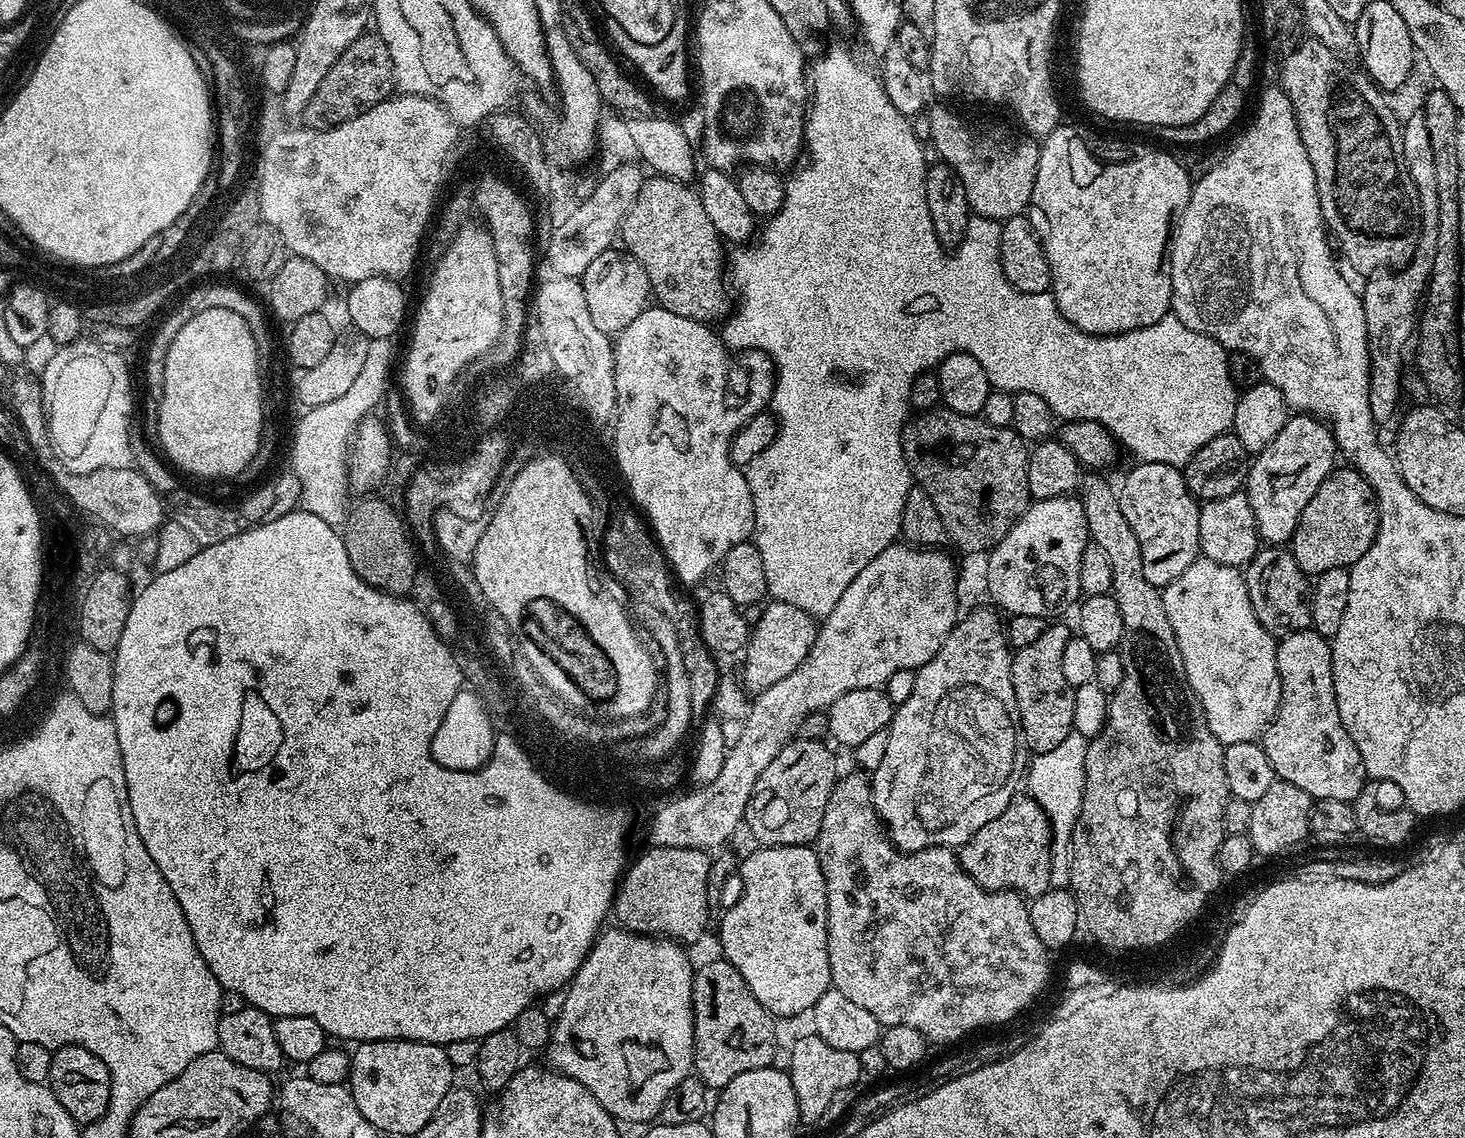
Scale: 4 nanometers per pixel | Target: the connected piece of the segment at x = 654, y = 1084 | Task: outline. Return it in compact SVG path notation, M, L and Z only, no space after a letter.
M619 926L605 927L596 941L592 943L592 948L586 954L582 966L572 976L566 991L563 993L564 1001L560 1004L560 1013L555 1013L552 1026L552 1038L548 1041L546 1055L547 1063L557 1072L564 1076L574 1078L574 1082L582 1082L598 1102L616 1120L625 1120L626 1122L652 1122L657 1119L664 1111L666 1098L693 1071L694 1061L694 1006L692 1005L692 991L694 990L694 963L688 957L689 949L685 945L667 938L659 936L641 936L638 932L630 932L627 928Z

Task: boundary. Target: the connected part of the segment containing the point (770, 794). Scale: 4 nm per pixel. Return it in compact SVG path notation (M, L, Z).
M793 738L781 748L778 758L762 770L758 782L754 782L754 790L750 794L748 809L744 812L746 828L752 831L752 836L760 846L771 846L781 844L790 846L791 844L811 845L820 833L822 826L822 814L826 814L826 802L830 802L830 794L838 779L836 772L836 760L832 757L832 752L827 748L824 740L801 740Z

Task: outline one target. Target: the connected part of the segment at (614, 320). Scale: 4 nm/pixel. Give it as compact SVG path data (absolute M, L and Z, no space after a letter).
M611 248L598 254L587 266L580 281L594 326L609 336L619 335L638 314L644 312L650 302L651 284L646 270L622 248Z

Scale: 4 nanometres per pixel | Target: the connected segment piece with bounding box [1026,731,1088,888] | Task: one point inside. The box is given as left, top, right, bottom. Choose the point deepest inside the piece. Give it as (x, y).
(1055, 778)

